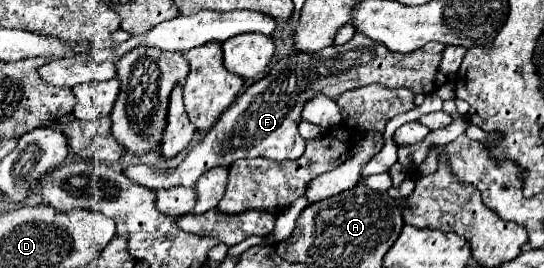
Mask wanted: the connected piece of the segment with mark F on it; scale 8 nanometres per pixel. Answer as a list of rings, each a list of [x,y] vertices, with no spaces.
[[[355,32],[355,36],[343,46],[329,46],[313,54],[293,54],[277,62],[263,80],[247,88],[177,168],[153,170],[147,164],[135,164],[125,168],[123,174],[131,182],[151,190],[161,190],[173,186],[195,186],[197,178],[207,170],[215,166],[231,166],[239,158],[263,156],[273,160],[295,160],[305,150],[297,124],[301,122],[301,106],[307,100],[317,94],[325,94],[335,100],[341,92],[367,86],[371,82],[379,82],[387,88],[409,88],[415,94],[433,94],[447,82],[447,76],[439,70],[443,50],[445,46],[439,42],[429,42],[413,54],[393,54],[391,50],[385,50],[381,42],[373,42],[371,38],[365,38],[365,34]]]

